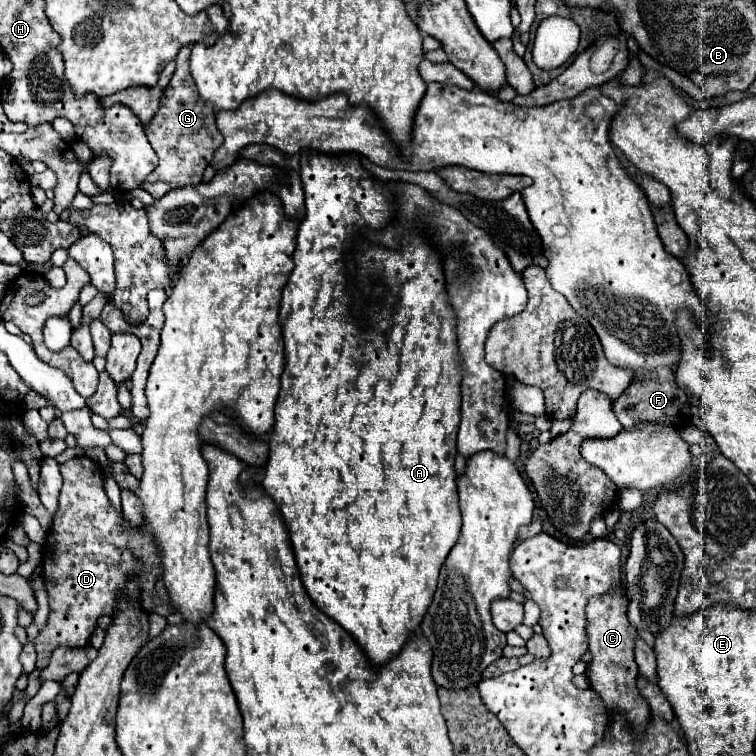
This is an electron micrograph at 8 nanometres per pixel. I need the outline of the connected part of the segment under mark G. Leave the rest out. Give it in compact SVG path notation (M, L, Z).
M189 44L177 54L177 64L181 64L181 74L173 76L173 80L163 92L163 104L159 106L159 112L155 112L151 124L145 127L147 138L159 156L159 166L143 182L143 190L147 190L153 198L161 198L173 188L199 184L203 180L203 172L207 164L213 160L215 150L223 144L223 136L215 128L215 112L211 104L199 100L195 80L191 78L189 72L191 48L193 46Z

